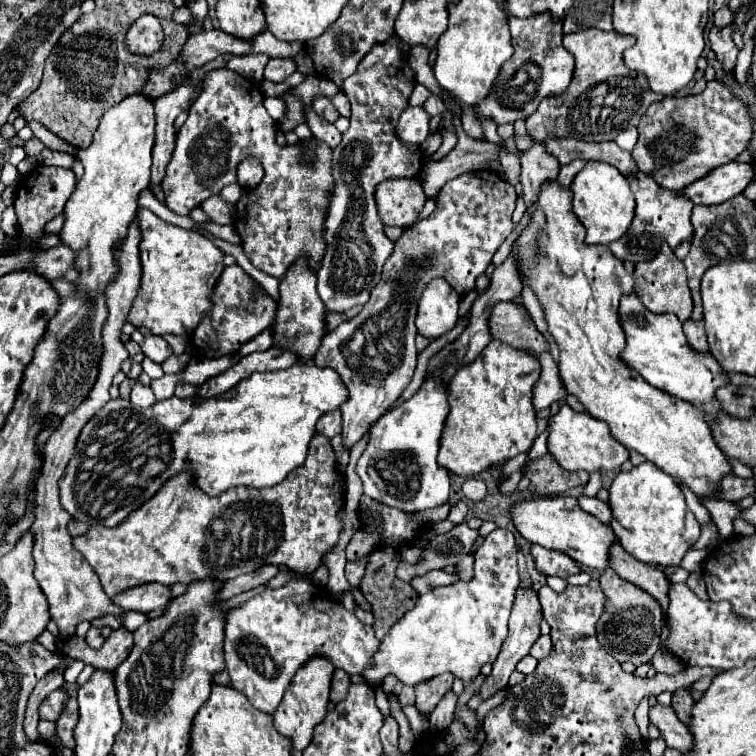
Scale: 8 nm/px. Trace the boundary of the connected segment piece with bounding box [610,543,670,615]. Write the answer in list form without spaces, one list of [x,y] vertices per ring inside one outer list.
[[[614,543],[612,549],[610,549],[610,567],[612,567],[622,579],[638,585],[638,587],[644,589],[648,595],[652,595],[652,597],[662,605],[662,611],[664,611],[664,615],[666,615],[670,579],[664,575],[662,569],[658,569],[658,567],[654,567],[654,565],[640,563],[640,561],[634,559],[632,555],[628,555],[628,551],[624,551],[624,547],[620,547],[620,543]]]

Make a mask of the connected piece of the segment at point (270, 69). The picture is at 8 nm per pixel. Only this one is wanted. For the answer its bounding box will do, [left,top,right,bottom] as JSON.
[264,59,296,81]

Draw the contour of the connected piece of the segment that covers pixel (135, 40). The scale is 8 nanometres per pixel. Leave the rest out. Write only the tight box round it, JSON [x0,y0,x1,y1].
[126,15,164,57]

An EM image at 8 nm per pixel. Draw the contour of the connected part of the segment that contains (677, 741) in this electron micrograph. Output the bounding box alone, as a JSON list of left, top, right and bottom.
[650,705,692,751]

